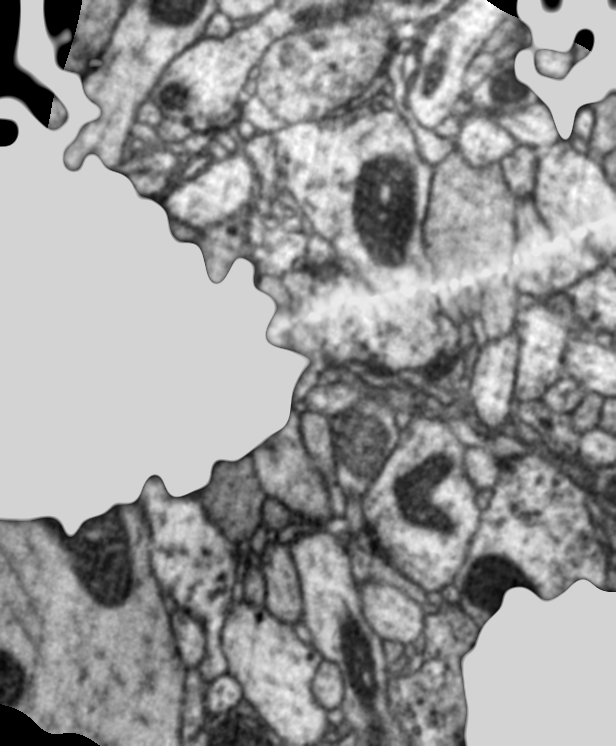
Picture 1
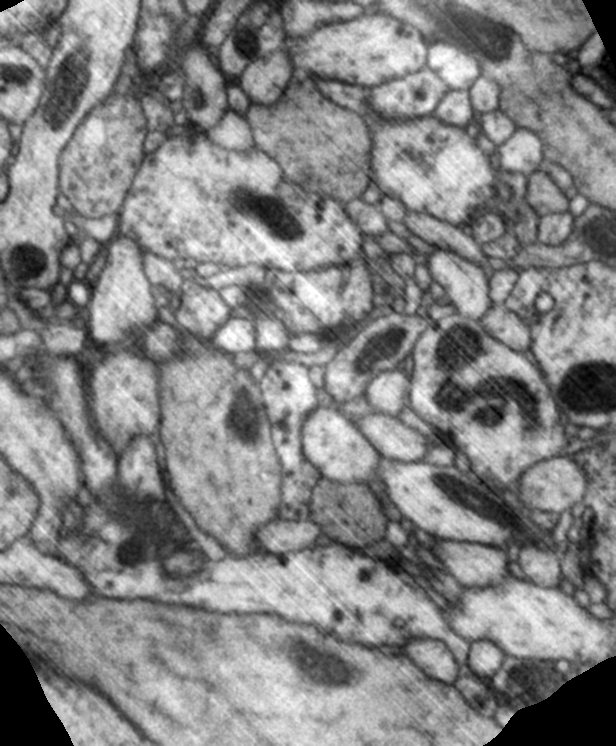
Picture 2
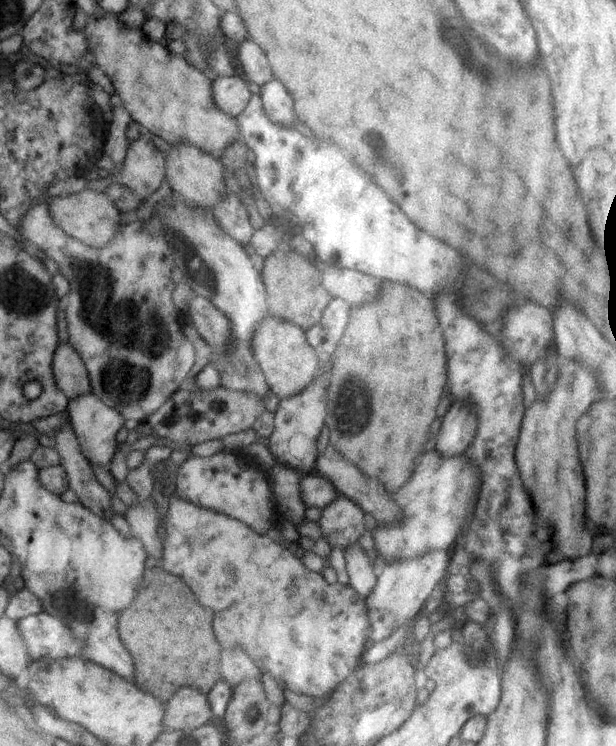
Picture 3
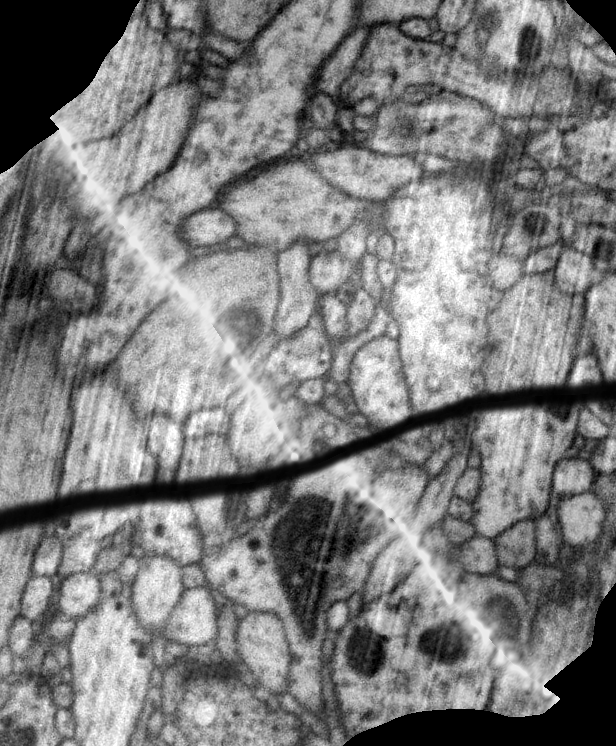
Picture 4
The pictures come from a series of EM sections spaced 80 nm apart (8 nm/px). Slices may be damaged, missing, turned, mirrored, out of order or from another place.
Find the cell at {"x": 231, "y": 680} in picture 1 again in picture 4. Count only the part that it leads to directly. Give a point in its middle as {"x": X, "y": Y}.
{"x": 79, "y": 593}

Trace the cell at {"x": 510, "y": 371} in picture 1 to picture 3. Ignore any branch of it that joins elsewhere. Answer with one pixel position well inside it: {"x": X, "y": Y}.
{"x": 95, "y": 424}

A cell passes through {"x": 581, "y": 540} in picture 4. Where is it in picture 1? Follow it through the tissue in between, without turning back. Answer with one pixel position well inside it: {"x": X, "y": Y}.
{"x": 604, "y": 372}

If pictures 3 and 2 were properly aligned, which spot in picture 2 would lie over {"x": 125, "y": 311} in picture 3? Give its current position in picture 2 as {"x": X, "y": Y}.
{"x": 491, "y": 414}

